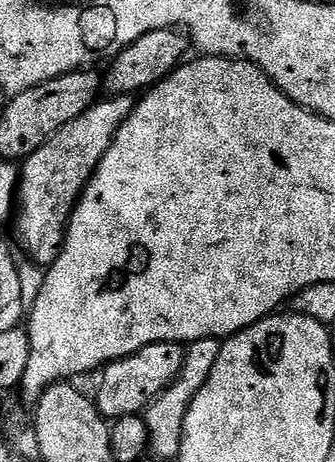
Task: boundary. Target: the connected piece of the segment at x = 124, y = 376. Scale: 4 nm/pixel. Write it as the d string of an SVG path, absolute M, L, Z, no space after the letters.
M159 342L150 344L130 356L109 362L99 375L94 401L105 420L115 420L143 415L151 399L160 395L164 389L180 374L184 363L185 347L178 342Z

